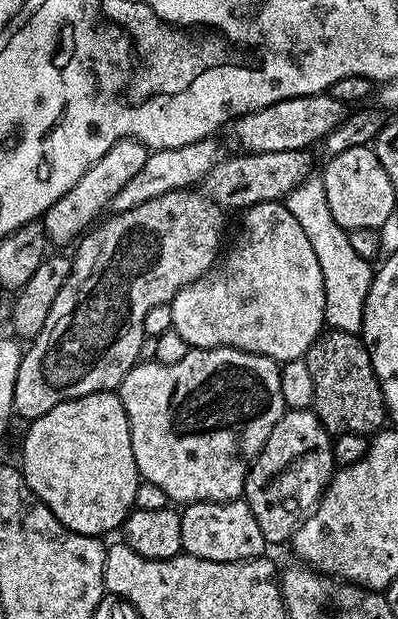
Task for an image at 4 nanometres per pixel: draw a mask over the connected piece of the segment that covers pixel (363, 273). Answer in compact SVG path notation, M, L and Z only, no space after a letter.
M309 175L286 198L290 215L298 219L298 224L310 239L310 247L314 247L314 255L318 255L318 267L322 267L322 283L326 287L326 311L324 323L329 330L337 329L347 333L359 334L362 327L362 315L366 307L366 295L370 291L373 262L362 259L354 247L350 247L348 230L334 223L334 215L330 215L330 203L326 203L326 187L323 176Z

